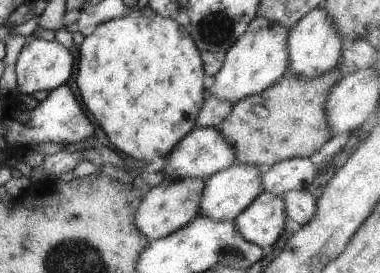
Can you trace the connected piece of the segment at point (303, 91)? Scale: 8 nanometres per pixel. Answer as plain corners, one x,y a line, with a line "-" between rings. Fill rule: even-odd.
338,68
323,76
308,79
285,74
264,93
248,96
234,104
228,117
218,126
223,138
233,147
235,163
270,168
281,161
295,157
310,157
330,138
325,103
331,89
343,79
-
254,106
268,109
268,116
254,114

